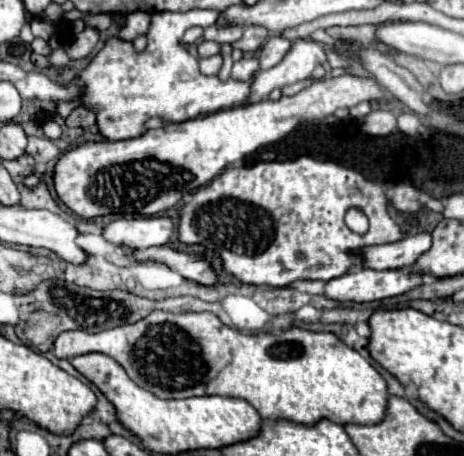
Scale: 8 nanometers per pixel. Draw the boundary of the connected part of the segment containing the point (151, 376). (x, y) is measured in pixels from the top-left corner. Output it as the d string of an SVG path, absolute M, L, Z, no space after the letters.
M154 311L138 323L120 325L102 333L64 331L54 343L54 355L58 359L72 359L94 351L116 359L138 387L154 393L160 399L188 399L202 395L238 397L252 403L262 415L262 419L274 421L282 419L302 425L314 425L320 419L328 419L338 425L376 425L384 421L390 397L388 383L378 373L378 369L358 351L340 341L334 333L314 333L308 329L292 327L282 335L248 335L224 325L214 313Z

